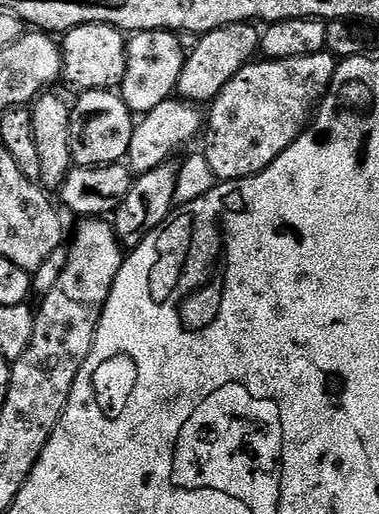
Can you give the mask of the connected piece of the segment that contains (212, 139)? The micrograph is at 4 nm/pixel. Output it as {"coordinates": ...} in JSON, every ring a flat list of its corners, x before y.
{"coordinates":[[307,54,304,58,276,58,274,60,255,60,241,68,229,84,210,103,211,123,205,126,207,149,205,155,214,177,219,180,248,178,260,174,281,152,285,152,303,135,318,111,319,104,331,87,335,75,337,59,334,54]]}

